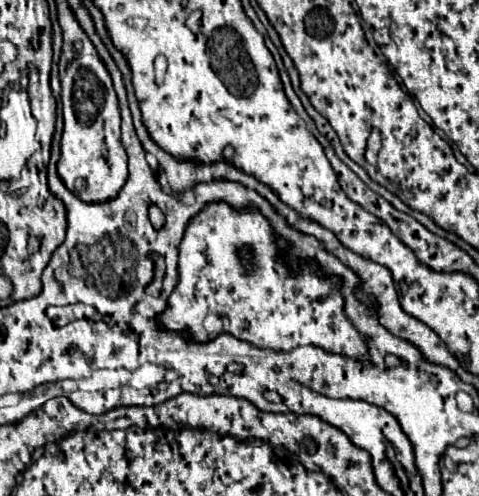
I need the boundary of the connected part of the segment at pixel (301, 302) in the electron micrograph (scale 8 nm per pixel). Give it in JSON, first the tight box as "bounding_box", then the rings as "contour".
{"bounding_box":[157,203,367,359],"contour":[[[225,203],[207,205],[193,217],[185,231],[179,253],[179,285],[171,293],[165,313],[157,317],[159,325],[169,331],[189,331],[193,341],[207,341],[215,335],[205,331],[203,319],[207,313],[215,313],[223,321],[223,333],[231,333],[261,349],[289,351],[297,345],[317,345],[331,353],[367,359],[365,341],[345,317],[344,299],[340,288],[334,287],[332,277],[317,277],[315,261],[305,263],[297,275],[291,275],[287,265],[277,259],[277,253],[279,249],[271,225],[257,209],[235,211]]]}

